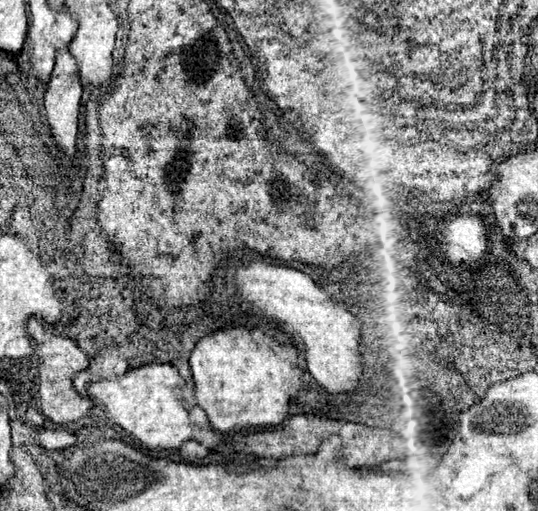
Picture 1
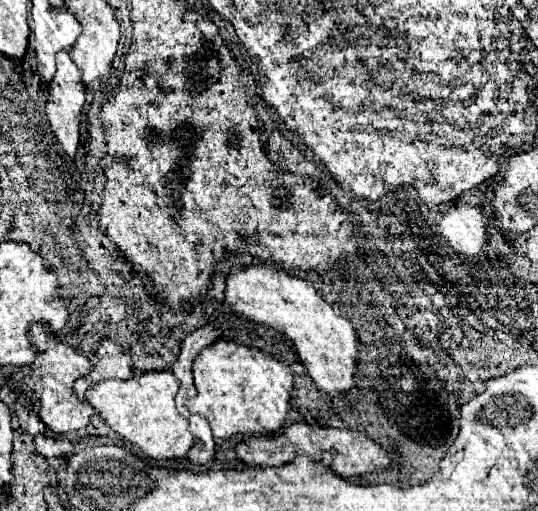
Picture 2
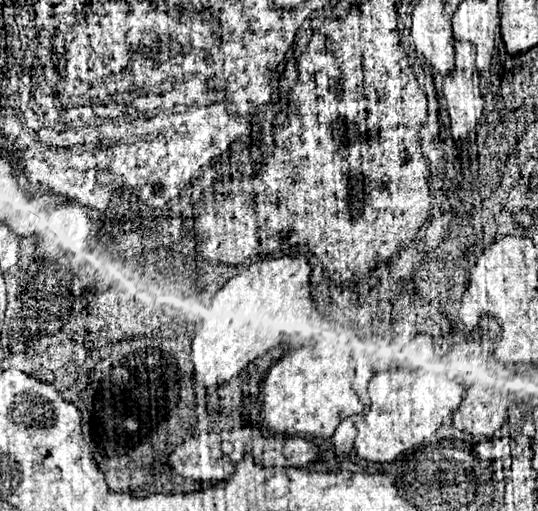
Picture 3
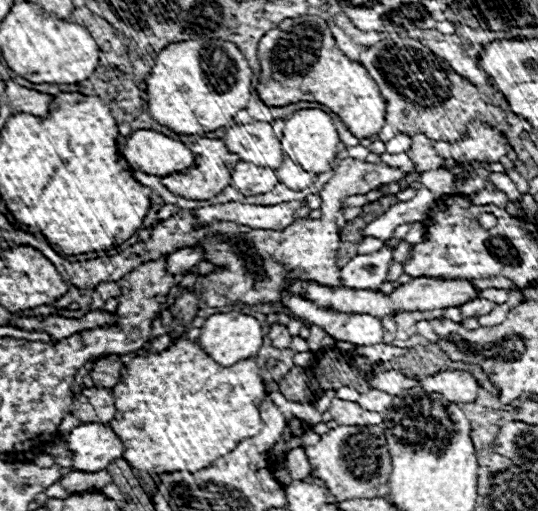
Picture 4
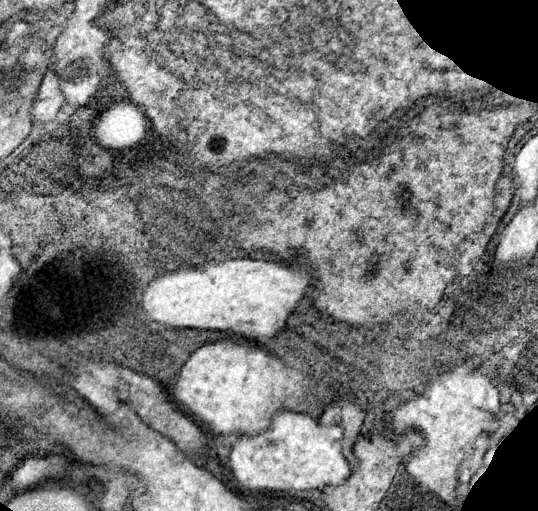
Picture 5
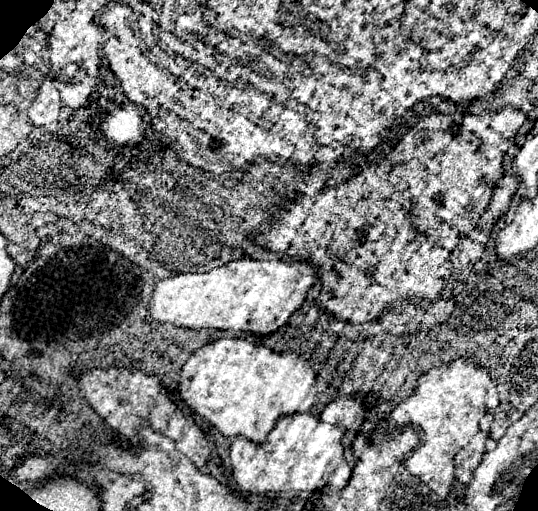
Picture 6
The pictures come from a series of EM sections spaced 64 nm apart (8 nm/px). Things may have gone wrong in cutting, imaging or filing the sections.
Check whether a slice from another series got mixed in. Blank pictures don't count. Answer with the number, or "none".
4

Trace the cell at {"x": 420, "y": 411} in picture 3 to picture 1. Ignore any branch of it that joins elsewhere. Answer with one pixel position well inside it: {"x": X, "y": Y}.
{"x": 143, "y": 402}

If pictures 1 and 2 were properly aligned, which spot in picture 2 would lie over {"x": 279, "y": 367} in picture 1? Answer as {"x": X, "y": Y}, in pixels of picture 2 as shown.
{"x": 281, "y": 375}

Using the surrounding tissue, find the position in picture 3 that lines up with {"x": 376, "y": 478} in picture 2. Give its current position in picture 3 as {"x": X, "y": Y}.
{"x": 168, "y": 480}

